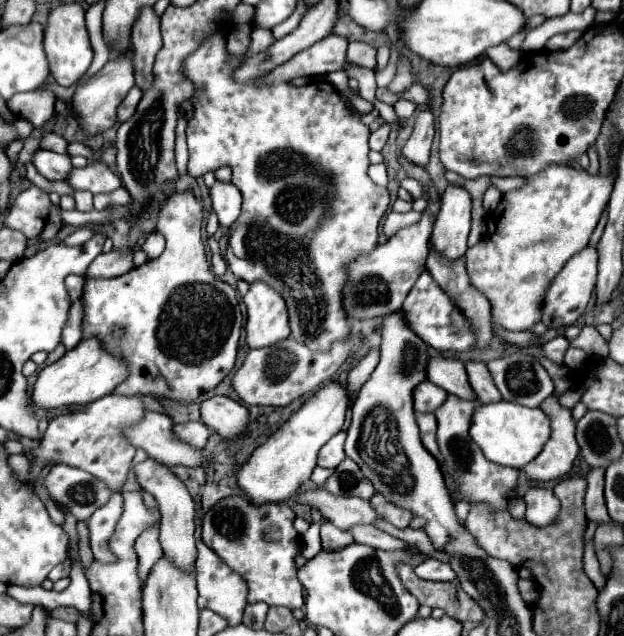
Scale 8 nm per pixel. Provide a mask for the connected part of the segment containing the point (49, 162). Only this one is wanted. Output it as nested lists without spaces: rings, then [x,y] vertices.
[[[36,150],[34,154],[36,170],[48,180],[66,180],[72,172],[72,162],[68,154],[56,154],[48,150]]]

